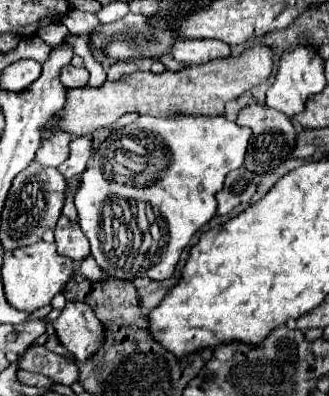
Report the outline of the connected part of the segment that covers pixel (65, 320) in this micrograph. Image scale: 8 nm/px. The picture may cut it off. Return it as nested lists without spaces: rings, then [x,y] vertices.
[[[67,301],[61,315],[53,321],[53,327],[61,345],[71,351],[79,363],[91,359],[105,343],[103,323],[87,303]]]

